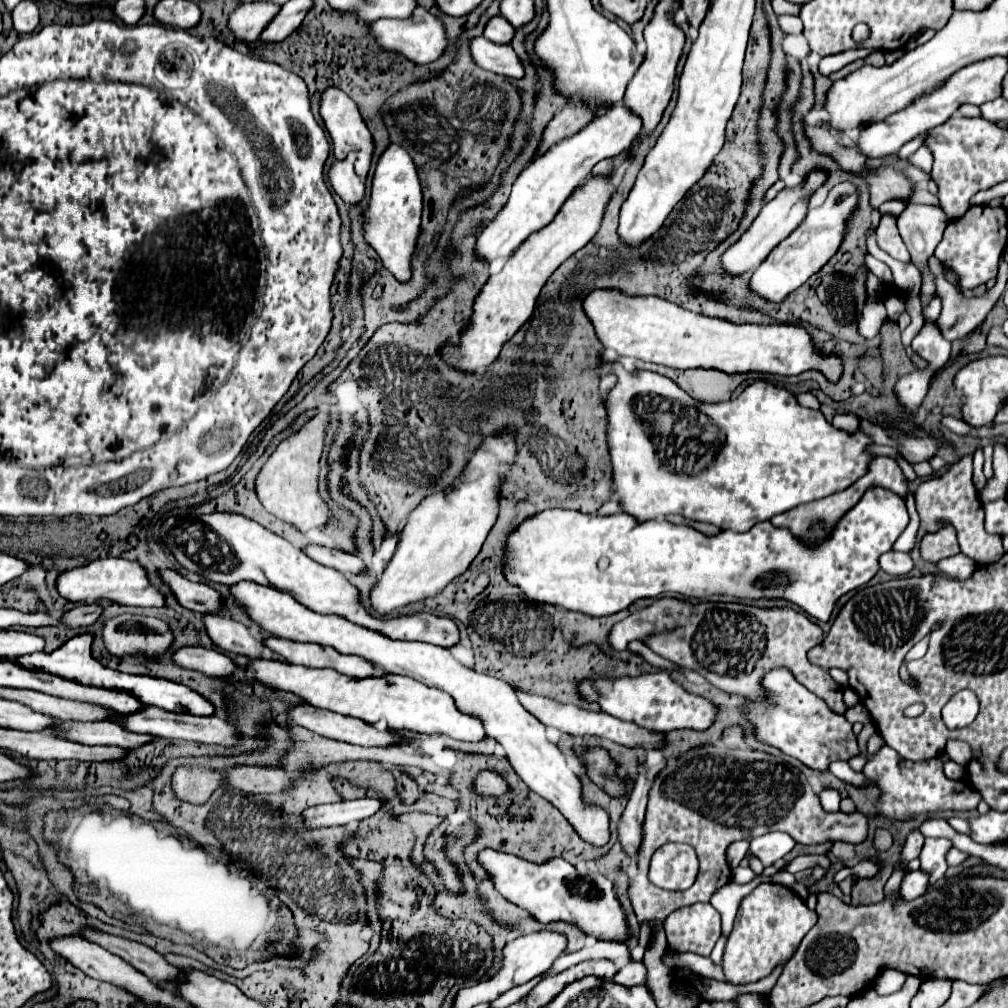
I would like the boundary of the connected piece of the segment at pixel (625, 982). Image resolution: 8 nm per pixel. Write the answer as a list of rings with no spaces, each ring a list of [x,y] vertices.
[[[630,962],[624,968],[620,968],[610,980],[614,980],[616,984],[622,984],[626,988],[644,984],[644,980],[646,980],[646,966],[642,962]]]

